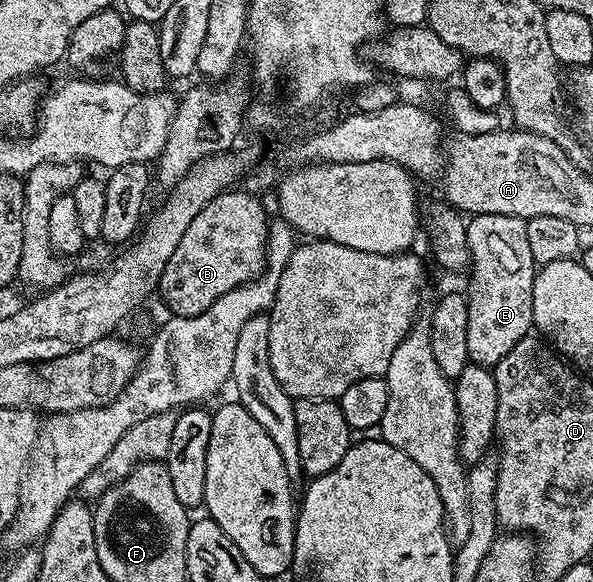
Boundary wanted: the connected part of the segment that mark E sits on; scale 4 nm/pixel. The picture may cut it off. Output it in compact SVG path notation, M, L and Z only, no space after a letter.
M474 215L466 226L472 275L472 288L466 291L466 349L471 362L492 369L533 330L532 294L538 266L530 253L525 220L517 216Z

